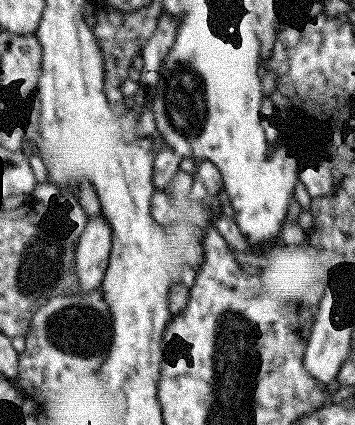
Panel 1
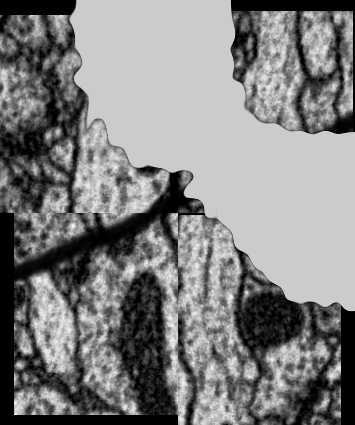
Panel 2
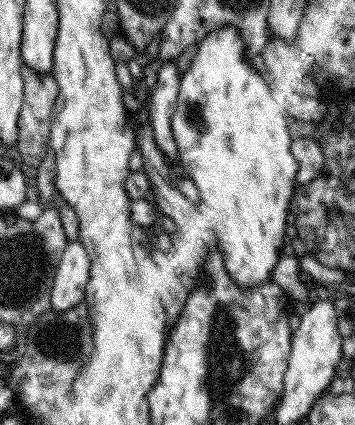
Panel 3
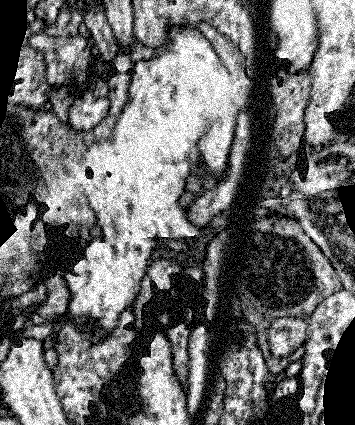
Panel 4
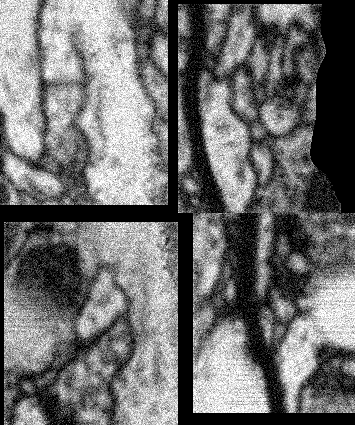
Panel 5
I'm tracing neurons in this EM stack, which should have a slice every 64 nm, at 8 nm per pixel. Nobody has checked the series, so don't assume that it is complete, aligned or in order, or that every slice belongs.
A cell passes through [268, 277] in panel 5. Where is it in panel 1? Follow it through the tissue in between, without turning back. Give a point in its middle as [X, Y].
[208, 107]

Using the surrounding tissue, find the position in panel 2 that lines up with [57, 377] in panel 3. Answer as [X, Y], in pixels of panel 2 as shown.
[273, 359]

